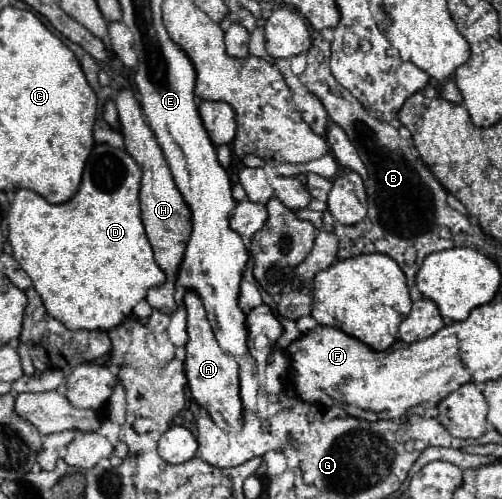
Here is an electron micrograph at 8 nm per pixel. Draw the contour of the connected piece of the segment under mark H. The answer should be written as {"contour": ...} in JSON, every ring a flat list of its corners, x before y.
{"contour":[[122,90,116,96,116,106,118,106,118,116,120,116,120,132,124,136,126,148,132,154,132,158,142,166,142,188,140,188,140,208,142,208,142,222,146,228,146,236,152,244,154,250,154,260,156,264,162,268,162,272,166,274,166,282,150,288,146,302,162,312,174,312,176,310,176,302,174,302,174,290,176,290,176,274,178,274,178,266,182,262,184,256,184,248,186,242,190,238,192,232,192,220,190,220,190,210,180,194,180,190,176,188,168,162,162,154,160,144,156,142,154,132,150,130,150,126,144,122,142,110,138,100,134,98,132,90]]}

